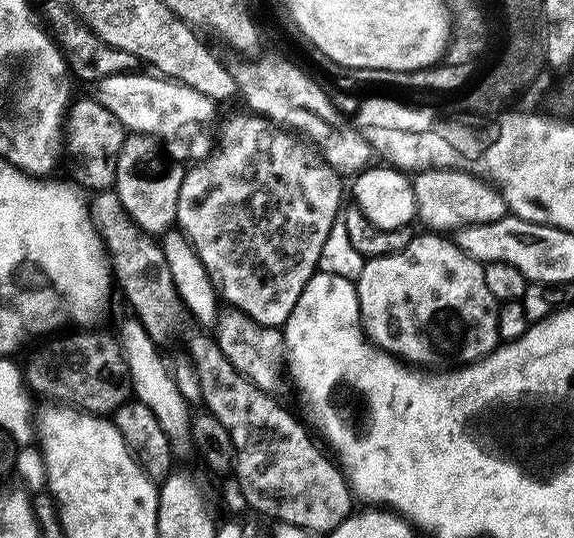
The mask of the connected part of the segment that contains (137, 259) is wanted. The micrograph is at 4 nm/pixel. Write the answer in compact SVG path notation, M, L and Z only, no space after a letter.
M101 191L94 197L97 198L91 201L92 219L104 241L116 284L121 284L126 299L133 304L133 313L137 316L134 318L155 342L177 341L186 332L185 337L191 326L189 310L181 301L179 291L175 291L175 279L171 279L160 240L152 233L145 233L134 223L115 191Z

